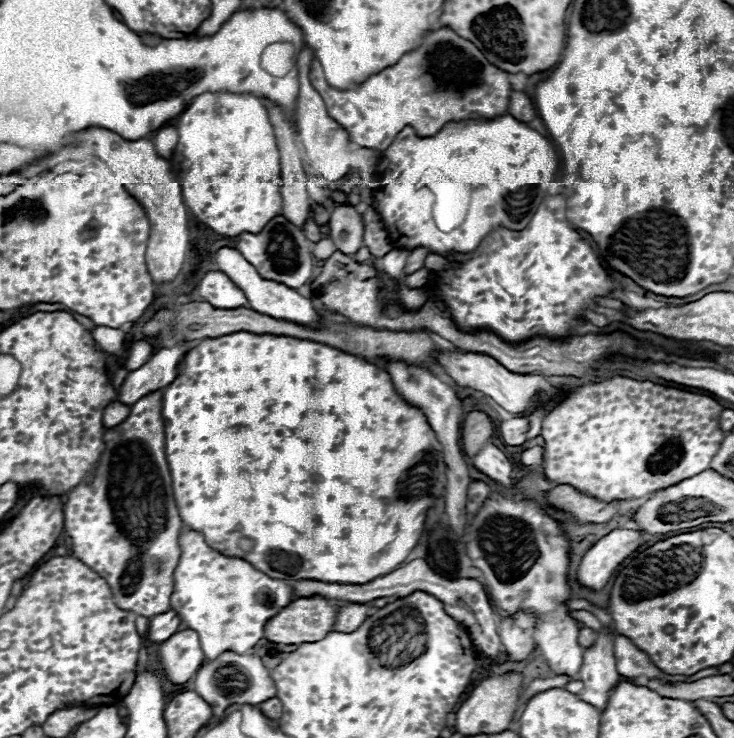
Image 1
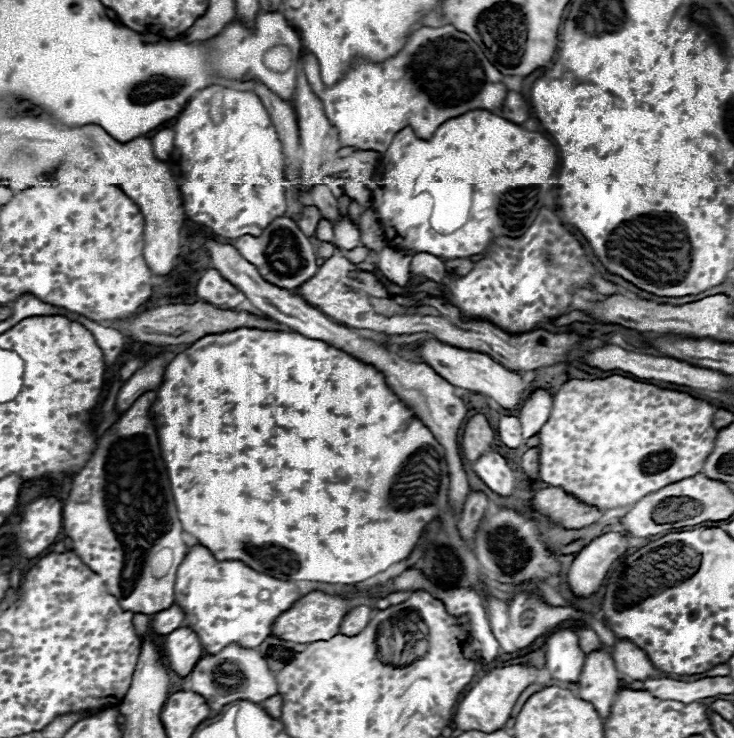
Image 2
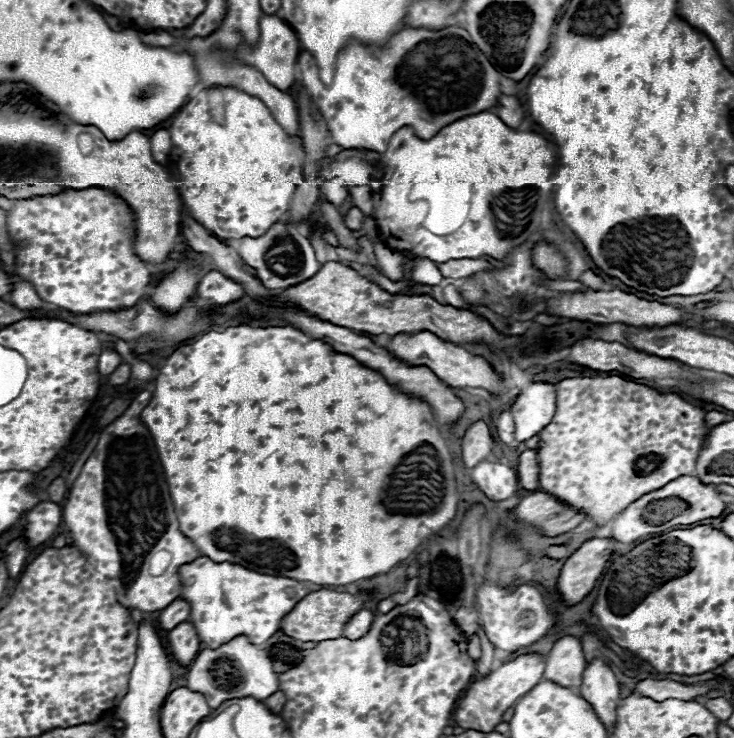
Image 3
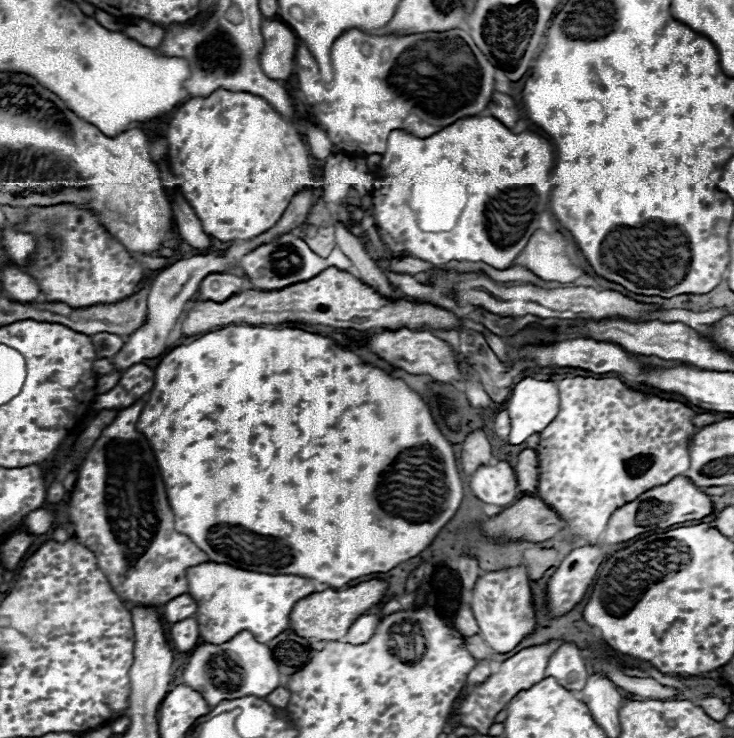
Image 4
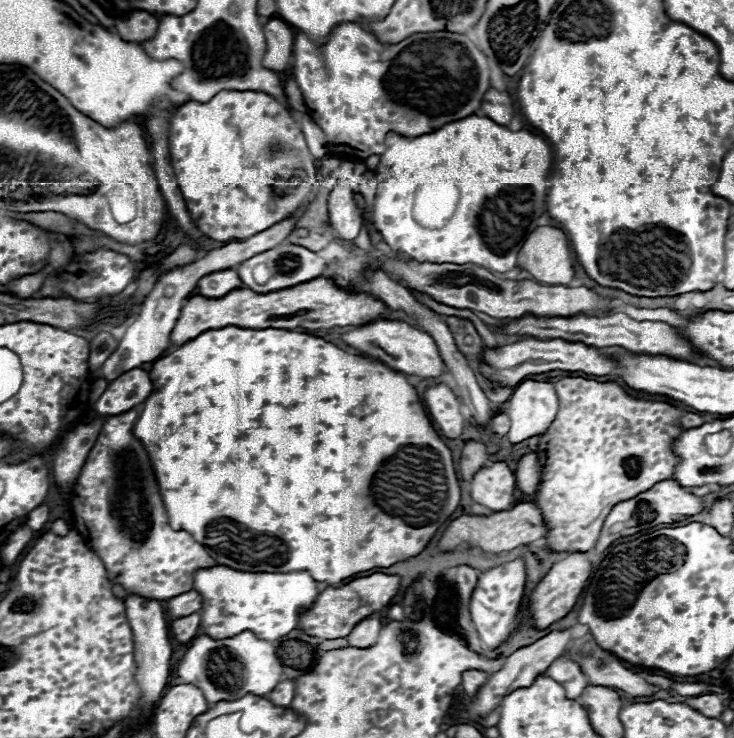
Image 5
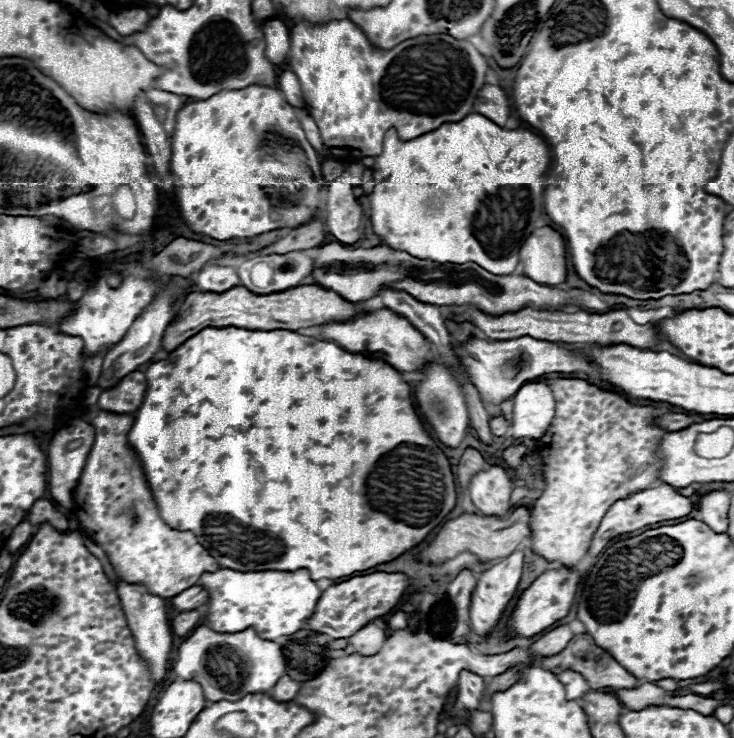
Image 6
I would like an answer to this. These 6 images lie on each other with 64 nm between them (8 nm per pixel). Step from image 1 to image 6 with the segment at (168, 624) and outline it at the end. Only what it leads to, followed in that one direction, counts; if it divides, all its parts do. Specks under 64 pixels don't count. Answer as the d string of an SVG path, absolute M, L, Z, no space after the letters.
M196 584L196 586L190 586L188 590L184 590L184 594L178 594L176 598L172 598L172 608L174 608L174 612L196 610L206 604L206 598L208 598L208 592Z

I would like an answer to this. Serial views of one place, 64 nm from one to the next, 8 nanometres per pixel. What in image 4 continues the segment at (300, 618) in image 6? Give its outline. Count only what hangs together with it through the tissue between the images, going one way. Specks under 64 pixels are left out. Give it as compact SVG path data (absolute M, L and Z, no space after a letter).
M202 562L188 570L188 594L198 606L194 618L198 622L200 638L210 644L228 642L244 630L248 630L258 642L270 642L288 628L294 604L314 592L314 582L300 576L274 576L216 562Z

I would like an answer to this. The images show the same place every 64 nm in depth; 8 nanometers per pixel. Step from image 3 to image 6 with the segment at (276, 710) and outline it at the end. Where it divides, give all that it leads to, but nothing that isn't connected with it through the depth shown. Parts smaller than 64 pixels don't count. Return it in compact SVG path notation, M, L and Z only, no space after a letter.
M282 676L276 682L276 686L270 690L270 696L278 702L290 702L298 694L298 690L300 690L300 684L296 680L292 680L290 676Z

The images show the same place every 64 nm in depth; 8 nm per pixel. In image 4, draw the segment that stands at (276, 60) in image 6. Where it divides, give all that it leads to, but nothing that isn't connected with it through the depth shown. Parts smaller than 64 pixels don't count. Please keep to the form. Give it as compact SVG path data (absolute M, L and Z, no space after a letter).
M264 20L262 22L262 36L264 36L264 50L260 52L260 66L268 78L286 82L294 72L294 56L298 38L290 26Z

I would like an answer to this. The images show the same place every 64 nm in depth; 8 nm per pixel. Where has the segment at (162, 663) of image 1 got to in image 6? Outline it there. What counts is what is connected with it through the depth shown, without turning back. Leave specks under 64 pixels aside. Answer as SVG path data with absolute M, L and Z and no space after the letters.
M192 610L192 612L180 612L180 614L176 614L174 618L172 618L172 632L176 634L176 636L180 636L180 638L184 638L184 636L188 636L196 626L198 626L198 622L200 622L200 618L202 618L202 614L200 614L200 610Z

